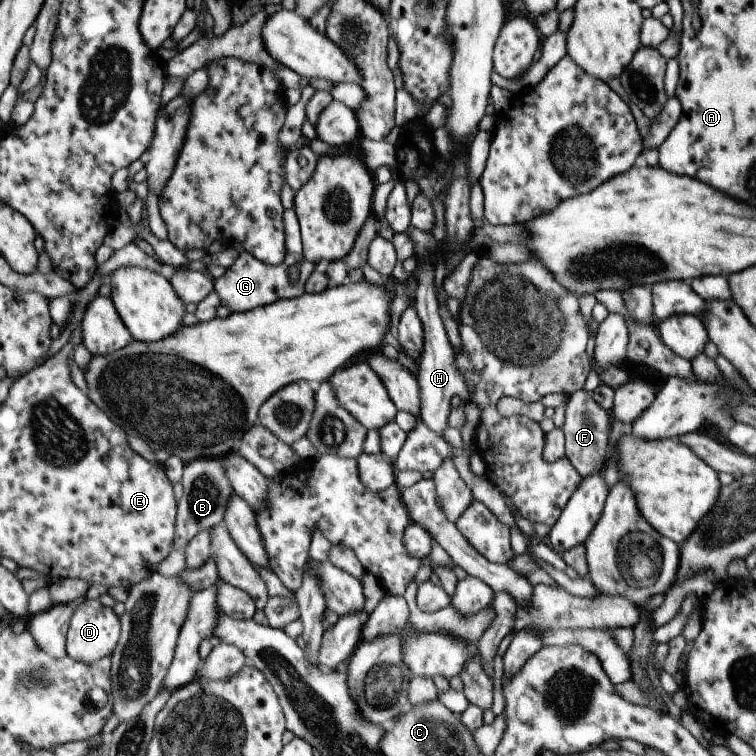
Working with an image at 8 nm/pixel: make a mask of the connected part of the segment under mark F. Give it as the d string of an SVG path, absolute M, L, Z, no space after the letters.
M580 389L567 396L564 404L564 422L561 430L564 435L564 458L573 466L579 477L600 472L606 465L607 436L609 435L609 418L606 411L601 410L593 402L590 394Z

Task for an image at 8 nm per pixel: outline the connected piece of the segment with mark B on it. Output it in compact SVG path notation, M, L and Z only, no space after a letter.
M219 457L197 458L185 463L181 476L181 498L176 503L174 519L174 548L184 550L187 542L201 530L210 530L222 524L225 506L229 496L233 494L231 484L227 481L227 474L221 466Z

